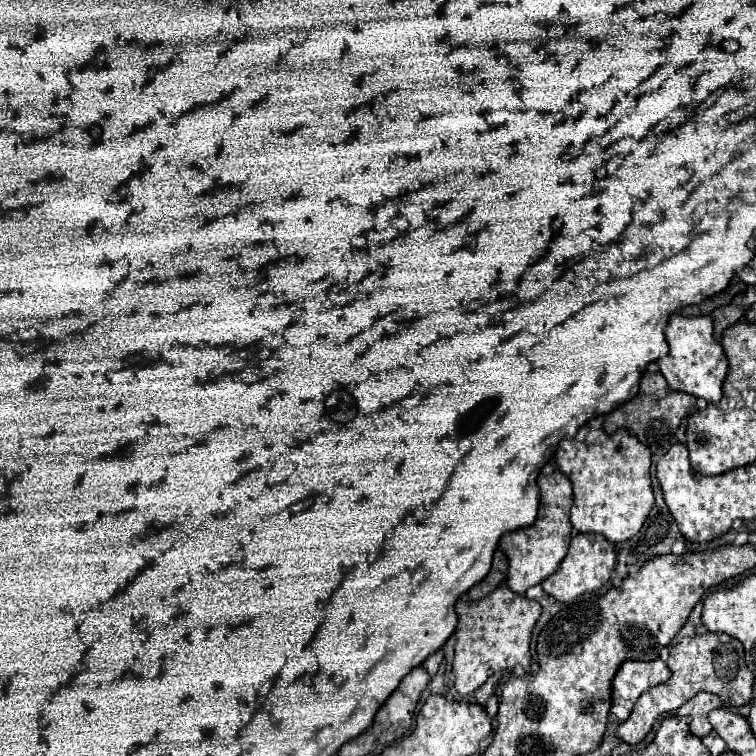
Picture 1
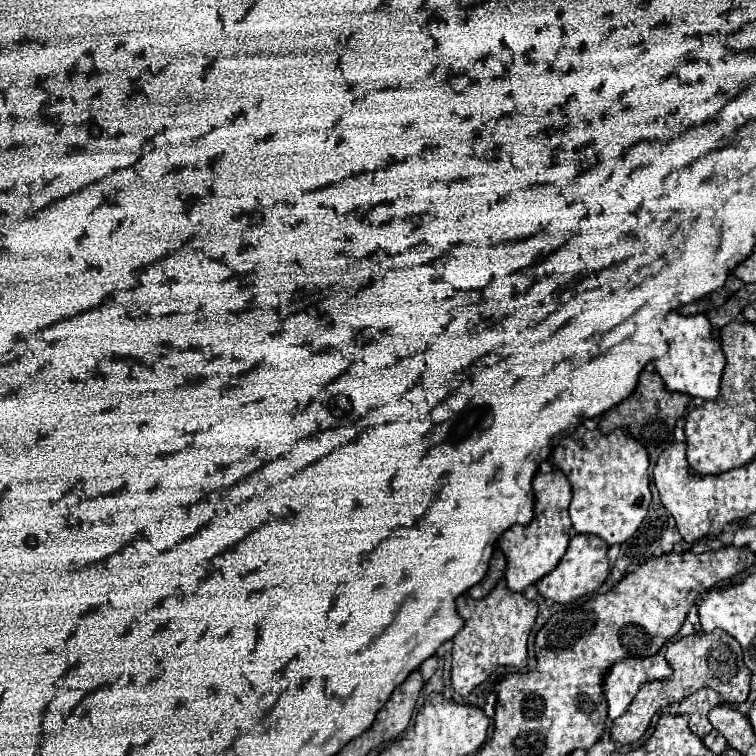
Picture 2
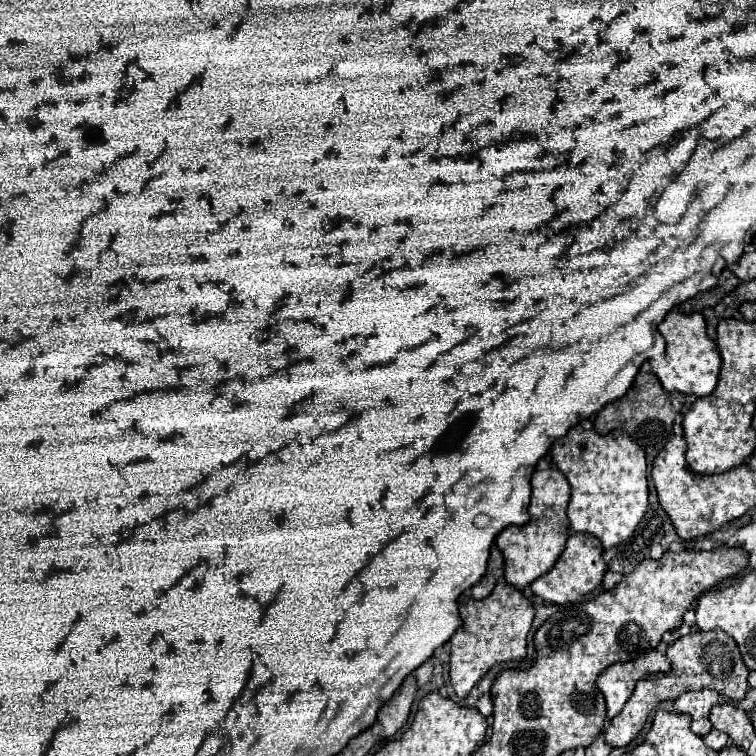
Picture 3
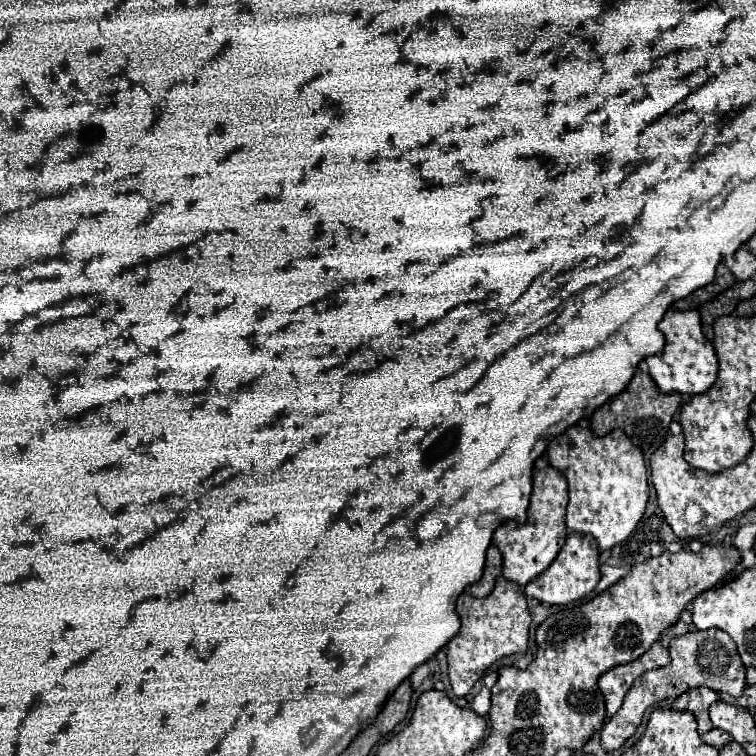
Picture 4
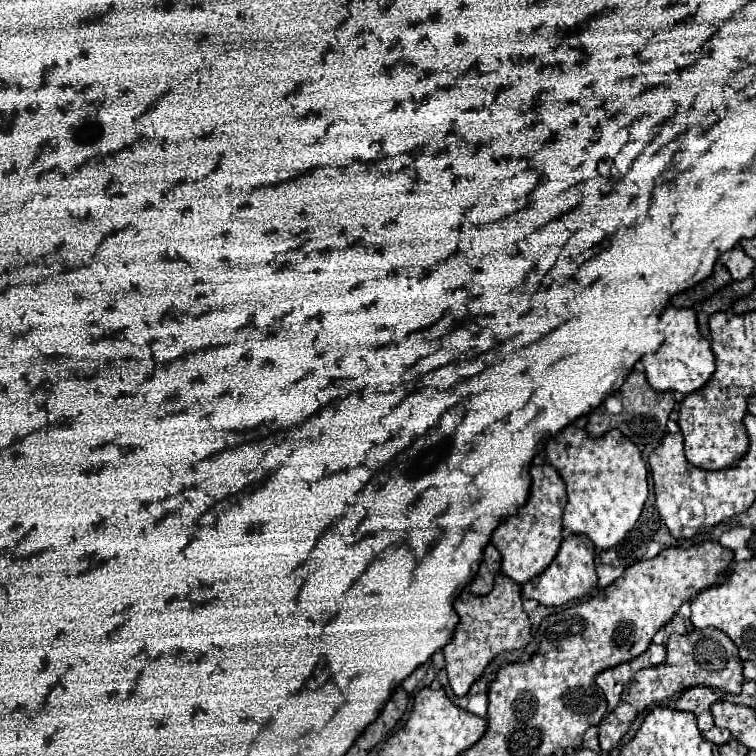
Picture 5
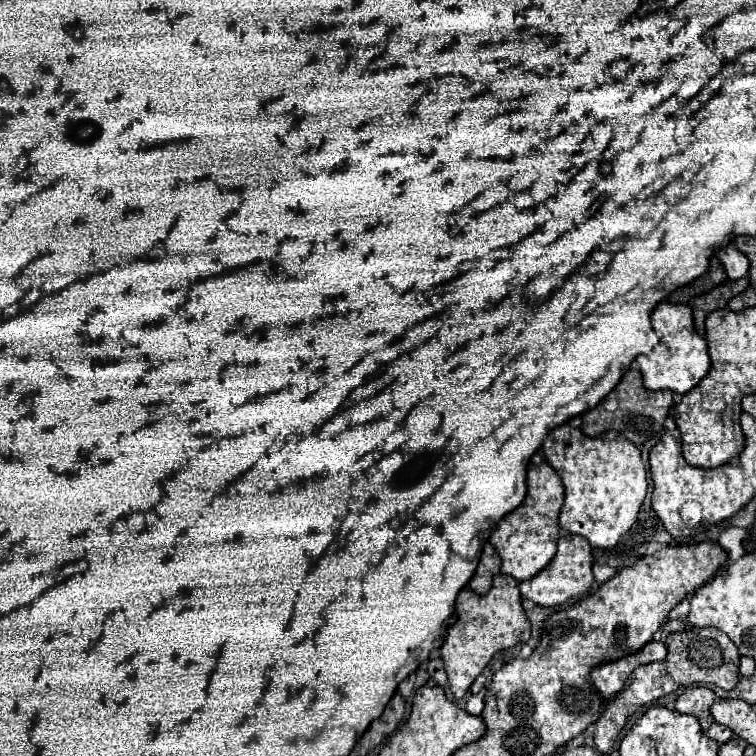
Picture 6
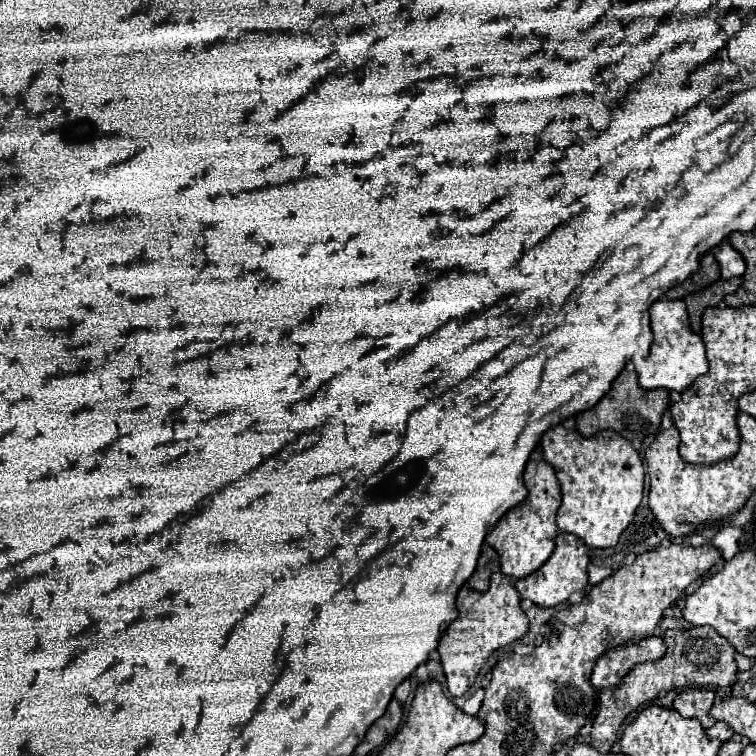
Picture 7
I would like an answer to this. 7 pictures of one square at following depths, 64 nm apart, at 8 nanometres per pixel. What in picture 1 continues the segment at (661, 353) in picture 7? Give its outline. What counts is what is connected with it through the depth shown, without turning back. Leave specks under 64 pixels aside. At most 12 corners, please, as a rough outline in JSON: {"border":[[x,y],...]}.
{"border":[[668,318],[668,388],[718,402],[728,360],[712,318]]}

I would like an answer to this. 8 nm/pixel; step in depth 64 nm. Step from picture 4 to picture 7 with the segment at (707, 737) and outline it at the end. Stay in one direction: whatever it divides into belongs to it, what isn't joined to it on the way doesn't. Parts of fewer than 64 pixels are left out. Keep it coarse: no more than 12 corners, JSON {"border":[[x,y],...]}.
{"border":[[716,722],[706,730],[708,738],[730,740],[734,732],[728,724]]}

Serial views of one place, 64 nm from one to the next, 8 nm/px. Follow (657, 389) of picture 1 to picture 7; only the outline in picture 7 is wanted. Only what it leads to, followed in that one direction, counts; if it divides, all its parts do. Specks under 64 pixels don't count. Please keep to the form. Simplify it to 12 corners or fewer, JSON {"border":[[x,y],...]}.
{"border":[[622,370],[610,392],[576,416],[592,436],[616,430],[636,450],[660,432],[668,390],[642,390]]}

